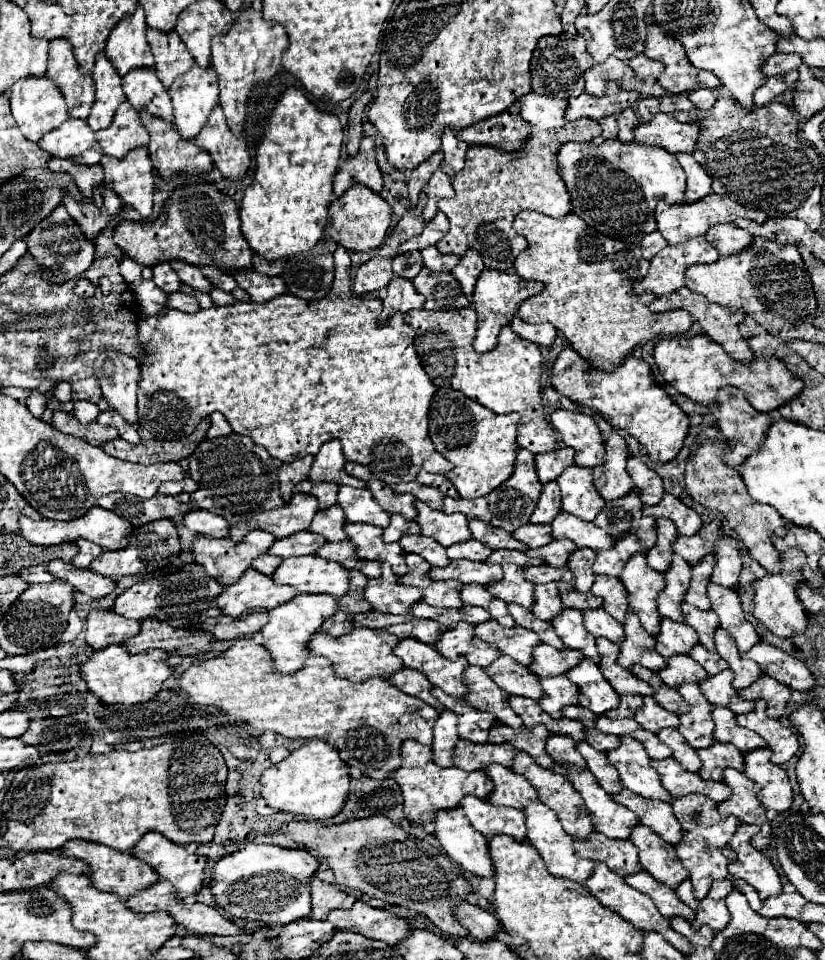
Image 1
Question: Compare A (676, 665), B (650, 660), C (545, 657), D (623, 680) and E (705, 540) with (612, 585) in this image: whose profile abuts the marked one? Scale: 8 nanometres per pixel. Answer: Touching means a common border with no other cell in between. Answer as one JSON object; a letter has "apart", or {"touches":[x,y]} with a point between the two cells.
{"A":"apart","B":{"touches":[625,616]},"C":"apart","D":"apart","E":"apart"}

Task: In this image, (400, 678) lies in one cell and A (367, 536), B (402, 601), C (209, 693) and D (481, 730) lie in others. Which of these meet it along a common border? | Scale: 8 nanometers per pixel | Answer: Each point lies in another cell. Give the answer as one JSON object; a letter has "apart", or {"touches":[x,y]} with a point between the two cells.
{"A":"apart","B":"apart","C":{"touches":[411,695]},"D":{"touches":[437,698]}}

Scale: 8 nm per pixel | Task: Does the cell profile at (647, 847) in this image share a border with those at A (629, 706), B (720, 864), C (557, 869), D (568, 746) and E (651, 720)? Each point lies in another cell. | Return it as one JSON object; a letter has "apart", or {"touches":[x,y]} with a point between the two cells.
{"A":"apart","B":{"touches":[680,861]},"C":"apart","D":"apart","E":"apart"}

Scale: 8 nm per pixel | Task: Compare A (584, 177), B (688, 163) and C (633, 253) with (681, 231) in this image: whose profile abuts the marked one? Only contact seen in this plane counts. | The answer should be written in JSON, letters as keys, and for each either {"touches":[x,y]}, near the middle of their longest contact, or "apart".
{"A":{"touches":[655,208]},"B":{"touches":[699,198]},"C":"apart"}

